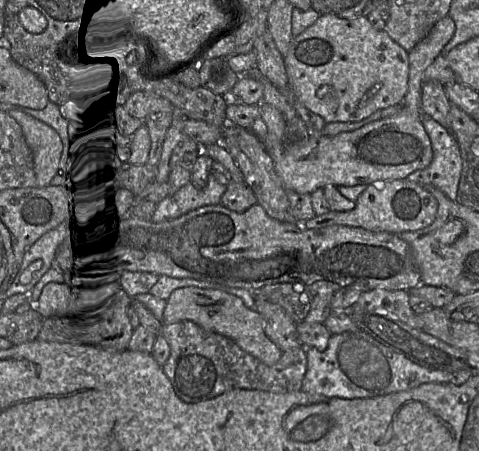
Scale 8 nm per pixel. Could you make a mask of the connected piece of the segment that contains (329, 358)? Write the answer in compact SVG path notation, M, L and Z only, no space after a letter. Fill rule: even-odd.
M356 328L332 334L326 350L306 347L307 371L301 390L309 394L345 399L374 398L406 391L425 383L450 383L452 372L420 366Z

